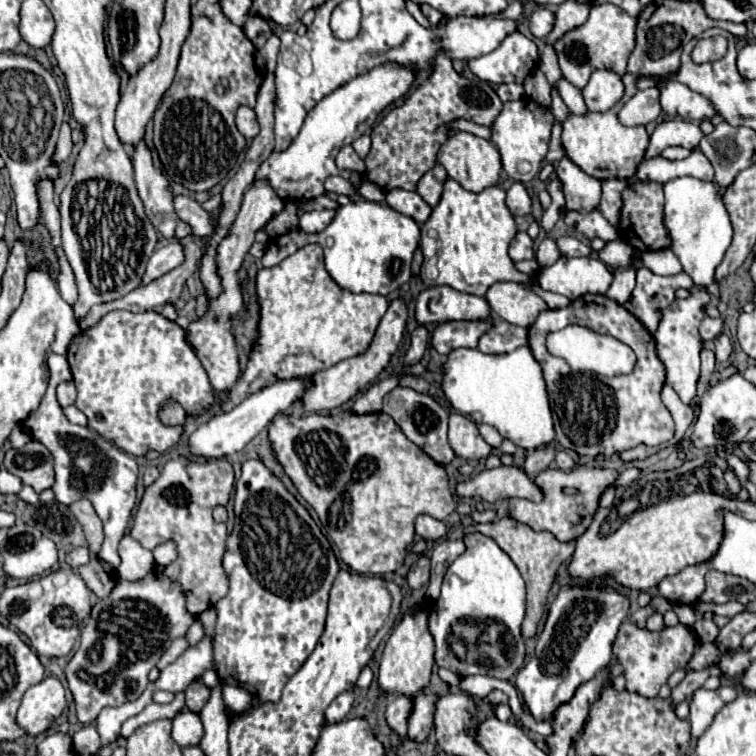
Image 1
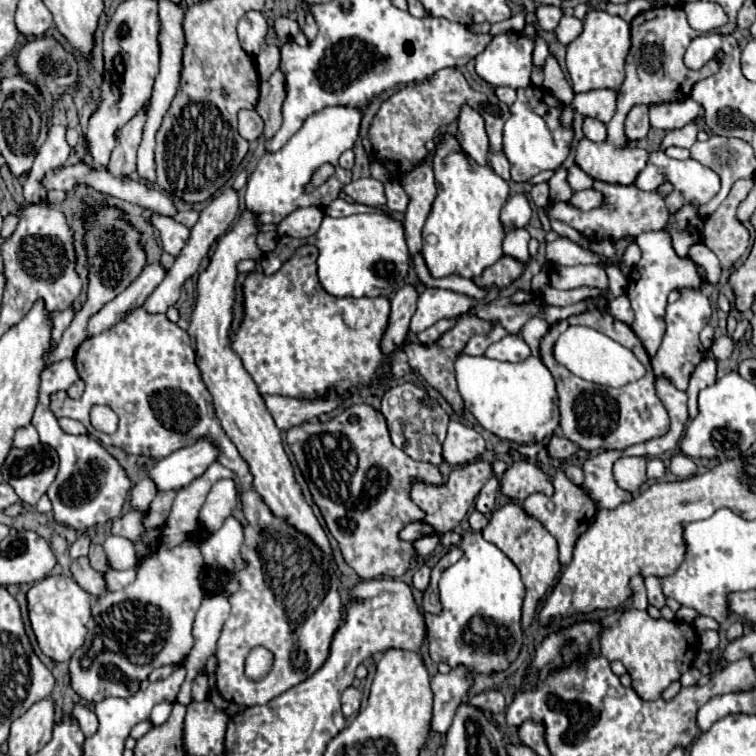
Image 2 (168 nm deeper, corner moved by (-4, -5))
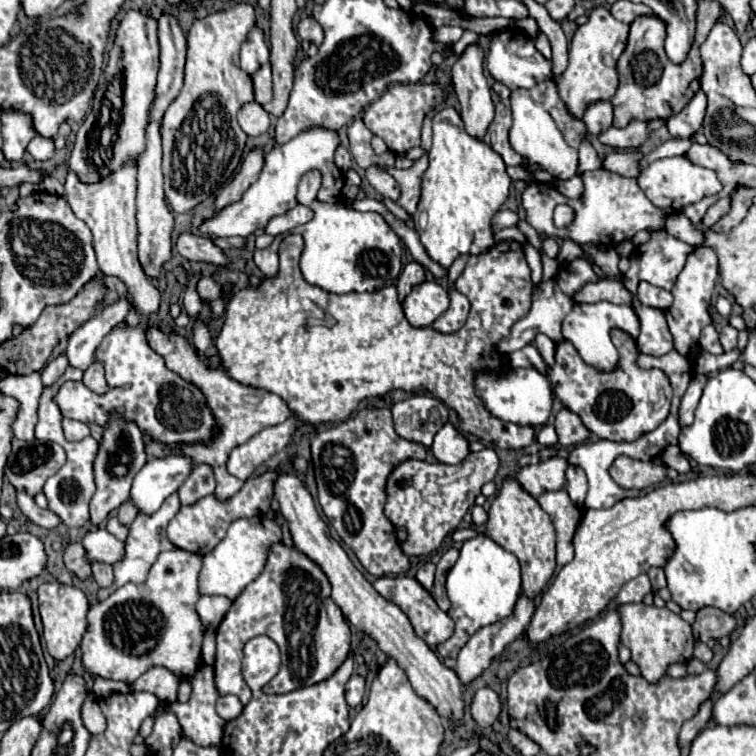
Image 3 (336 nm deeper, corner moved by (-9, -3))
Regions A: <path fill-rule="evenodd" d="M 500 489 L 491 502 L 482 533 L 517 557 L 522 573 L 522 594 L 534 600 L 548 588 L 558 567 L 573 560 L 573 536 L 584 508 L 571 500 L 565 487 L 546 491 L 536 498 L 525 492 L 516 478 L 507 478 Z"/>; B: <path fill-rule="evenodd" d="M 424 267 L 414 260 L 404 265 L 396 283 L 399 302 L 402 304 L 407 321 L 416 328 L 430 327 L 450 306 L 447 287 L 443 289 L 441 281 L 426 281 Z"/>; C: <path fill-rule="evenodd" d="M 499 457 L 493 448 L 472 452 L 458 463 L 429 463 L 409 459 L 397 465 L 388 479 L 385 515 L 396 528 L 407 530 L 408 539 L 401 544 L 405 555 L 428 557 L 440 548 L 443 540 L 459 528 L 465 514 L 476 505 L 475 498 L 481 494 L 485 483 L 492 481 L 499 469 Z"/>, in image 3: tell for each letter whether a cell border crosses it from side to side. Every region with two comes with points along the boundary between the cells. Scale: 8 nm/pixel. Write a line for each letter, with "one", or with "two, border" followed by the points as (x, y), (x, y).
A: two, border (537, 498), (536, 500), (540, 508), (550, 518), (554, 527), (555, 561), (557, 567)
B: two, border (425, 281), (417, 284), (401, 303)
C: one

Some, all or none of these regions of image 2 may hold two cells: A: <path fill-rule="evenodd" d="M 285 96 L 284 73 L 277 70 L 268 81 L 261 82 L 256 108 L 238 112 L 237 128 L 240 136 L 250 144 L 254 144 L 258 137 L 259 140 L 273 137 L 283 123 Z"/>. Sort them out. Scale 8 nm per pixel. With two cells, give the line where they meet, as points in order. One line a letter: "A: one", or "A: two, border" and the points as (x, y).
A: two, border (255, 108), (254, 110), (264, 124), (262, 138)

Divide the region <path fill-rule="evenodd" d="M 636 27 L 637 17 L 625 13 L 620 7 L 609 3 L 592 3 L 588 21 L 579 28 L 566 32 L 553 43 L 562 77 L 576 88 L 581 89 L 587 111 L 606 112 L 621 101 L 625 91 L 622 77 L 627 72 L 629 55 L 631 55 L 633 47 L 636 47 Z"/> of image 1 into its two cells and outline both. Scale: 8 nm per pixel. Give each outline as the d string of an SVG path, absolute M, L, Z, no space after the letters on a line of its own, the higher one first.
M592 3L588 21L566 32L553 43L562 77L580 89L586 87L596 70L612 70L624 77L629 55L636 47L636 27L637 17L625 13L620 7L609 3Z
M600 69L591 74L588 84L581 91L587 111L602 113L621 101L625 86L616 72Z

